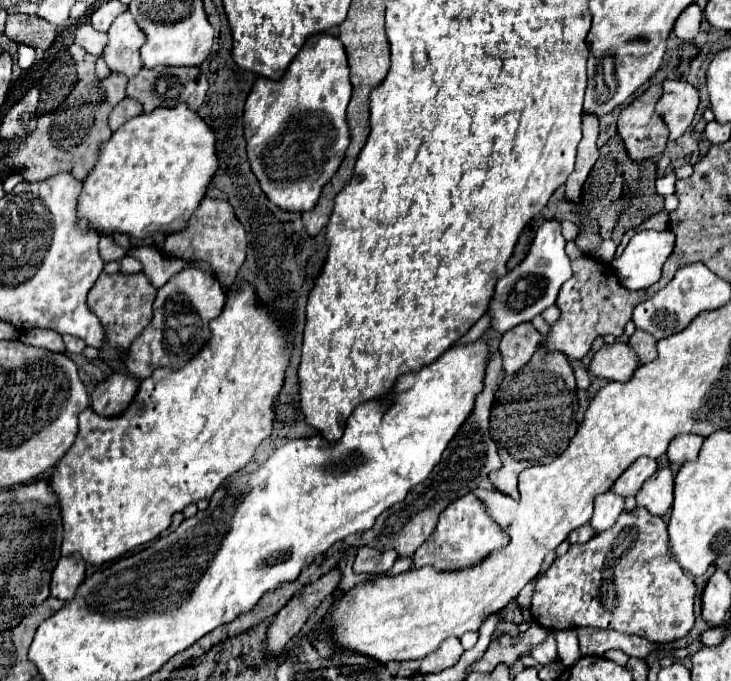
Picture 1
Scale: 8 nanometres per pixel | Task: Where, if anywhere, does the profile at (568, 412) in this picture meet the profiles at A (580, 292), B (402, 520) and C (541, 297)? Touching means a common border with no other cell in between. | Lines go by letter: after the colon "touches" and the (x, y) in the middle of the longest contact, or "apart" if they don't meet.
A: touches (558, 351)
B: touches (491, 406)
C: apart

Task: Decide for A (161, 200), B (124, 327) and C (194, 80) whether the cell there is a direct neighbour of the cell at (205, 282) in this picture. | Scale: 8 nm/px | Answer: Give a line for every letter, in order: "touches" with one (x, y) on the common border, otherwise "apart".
A: apart
B: touches (148, 322)
C: apart

